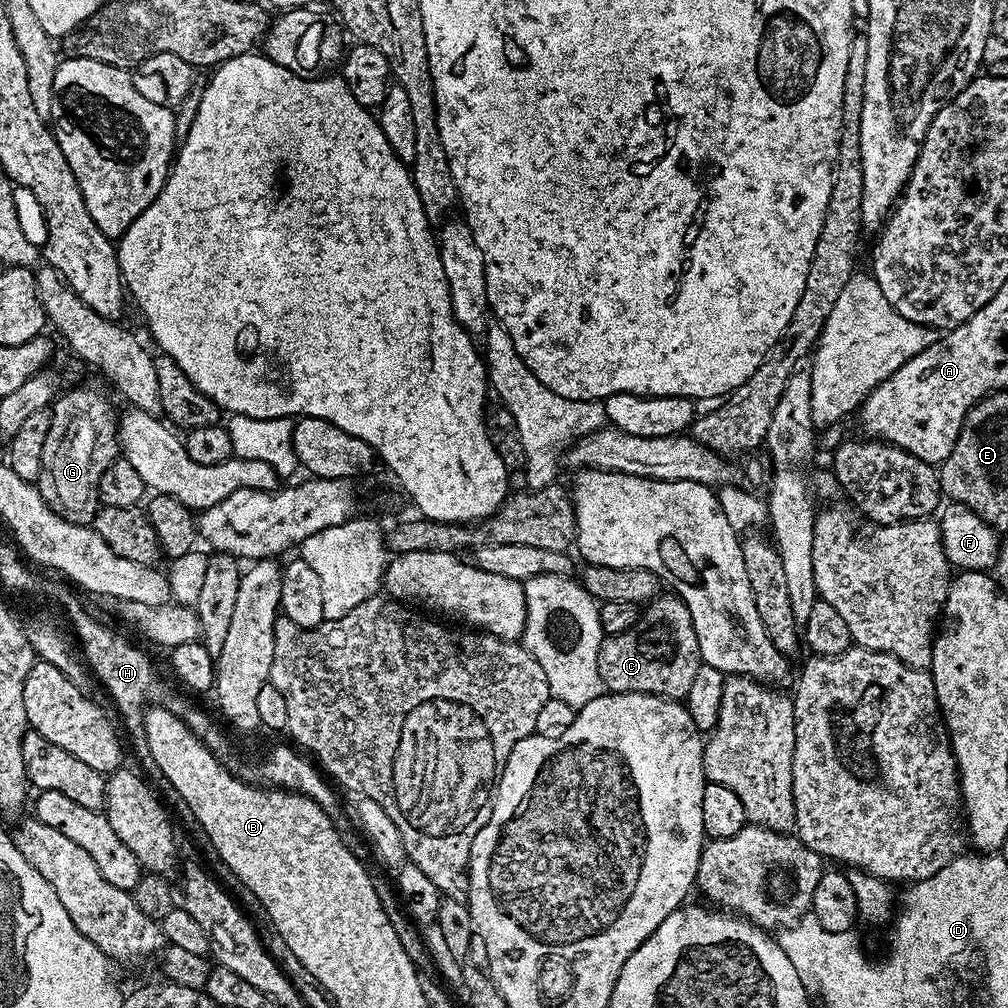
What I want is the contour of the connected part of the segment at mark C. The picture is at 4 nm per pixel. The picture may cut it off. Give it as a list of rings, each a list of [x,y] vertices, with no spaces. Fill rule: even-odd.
[[[661,594],[657,596],[655,600],[651,601],[651,603],[641,611],[640,621],[637,622],[637,624],[630,626],[630,630],[626,630],[622,634],[605,636],[598,650],[598,674],[602,678],[602,682],[608,692],[637,692],[638,694],[662,696],[666,700],[683,701],[690,694],[690,685],[694,682],[694,674],[698,674],[698,666],[700,663],[702,663],[702,661],[700,651],[698,650],[698,634],[694,634],[694,622],[690,618],[688,604],[681,596],[675,594]]]

